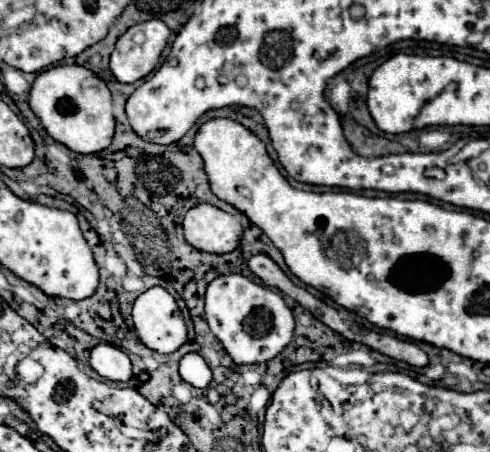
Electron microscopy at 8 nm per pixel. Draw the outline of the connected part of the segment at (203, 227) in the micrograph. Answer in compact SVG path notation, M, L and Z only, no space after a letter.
M197 204L183 218L185 240L201 250L211 254L225 254L239 246L243 236L243 226L239 220L217 206Z

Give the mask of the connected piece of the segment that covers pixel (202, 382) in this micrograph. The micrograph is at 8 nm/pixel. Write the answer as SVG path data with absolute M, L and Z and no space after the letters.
M189 352L179 362L179 376L191 386L205 388L211 382L211 368L197 352Z

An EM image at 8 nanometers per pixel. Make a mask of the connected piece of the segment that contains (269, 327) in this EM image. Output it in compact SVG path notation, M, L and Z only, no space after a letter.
M227 274L227 276L217 276L213 282L209 282L207 292L205 292L205 314L211 332L221 340L223 348L227 354L233 358L235 364L259 364L275 358L293 338L293 328L295 328L295 318L289 310L289 306L283 302L283 298L265 288L255 284L253 280L241 276L241 274Z

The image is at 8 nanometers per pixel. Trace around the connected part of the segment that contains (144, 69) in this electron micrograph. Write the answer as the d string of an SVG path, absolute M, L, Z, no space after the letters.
M147 20L131 26L111 54L111 72L119 82L145 78L159 62L169 40L169 28L161 20Z

